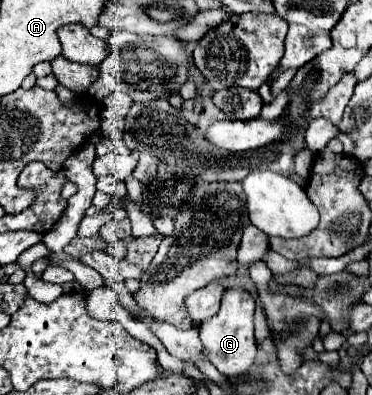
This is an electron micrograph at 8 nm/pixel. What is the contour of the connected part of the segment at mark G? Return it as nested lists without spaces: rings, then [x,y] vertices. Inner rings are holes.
[[[231,287],[223,293],[219,313],[199,323],[199,339],[203,343],[203,353],[225,377],[237,377],[241,373],[247,373],[255,361],[257,347],[253,337],[253,313],[255,299],[247,291]]]

